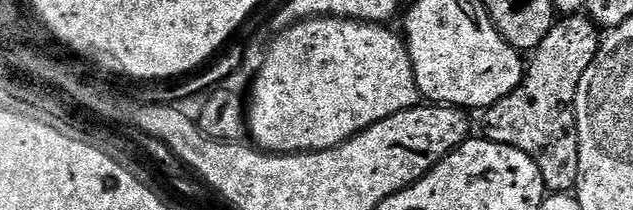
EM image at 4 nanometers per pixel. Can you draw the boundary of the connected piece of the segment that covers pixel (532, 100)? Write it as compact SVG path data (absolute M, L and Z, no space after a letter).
M560 16L540 45L530 54L525 65L522 83L509 95L505 95L505 99L501 99L497 104L491 105L485 110L486 140L525 151L525 155L529 155L529 159L533 159L533 163L537 163L537 171L541 171L543 187L548 194L571 193L577 183L579 140L577 139L577 119L575 118L575 96L577 87L581 83L581 75L585 75L585 71L589 71L589 63L593 63L601 40L599 26L591 20L590 16L582 16Z

